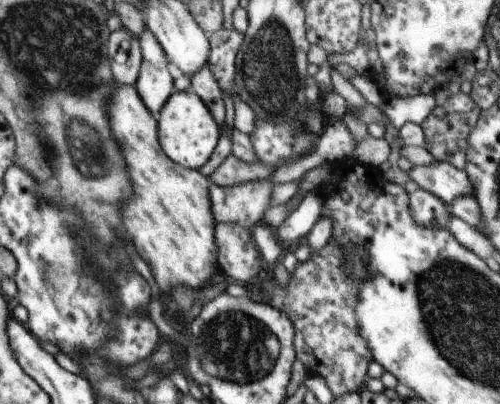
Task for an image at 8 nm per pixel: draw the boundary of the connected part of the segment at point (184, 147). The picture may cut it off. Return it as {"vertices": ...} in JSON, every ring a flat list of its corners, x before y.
{"vertices":[[193,91,174,93,164,106,164,109,156,115,159,139,164,153,181,167,198,170,203,167,215,151,221,127,216,118,208,109,208,105]]}

